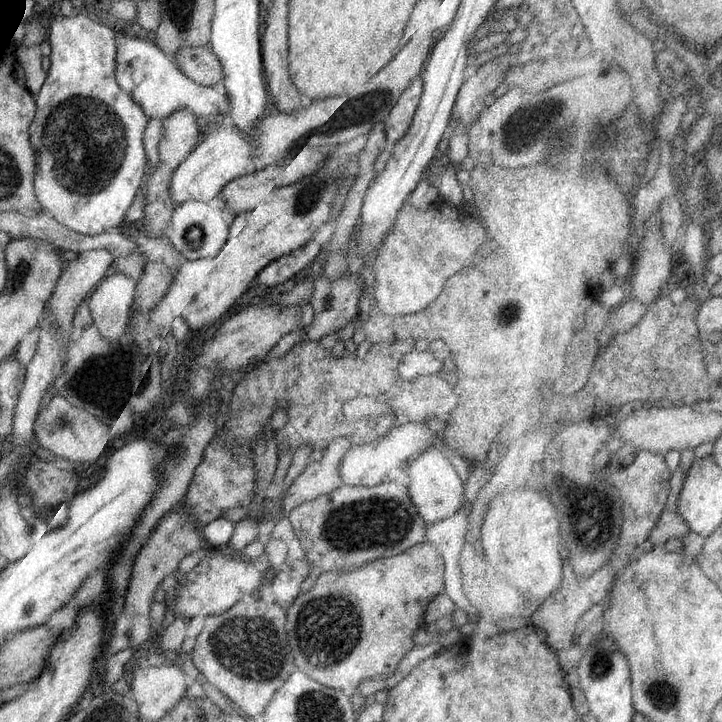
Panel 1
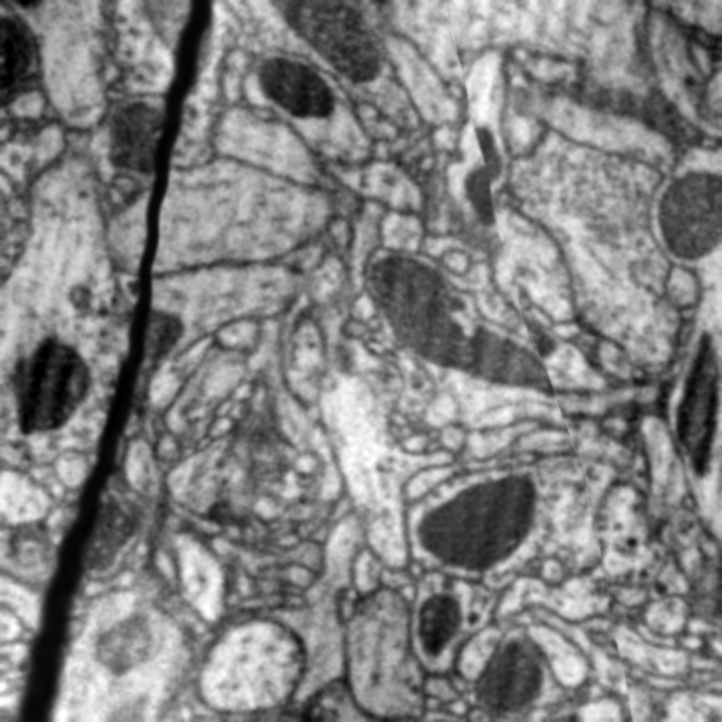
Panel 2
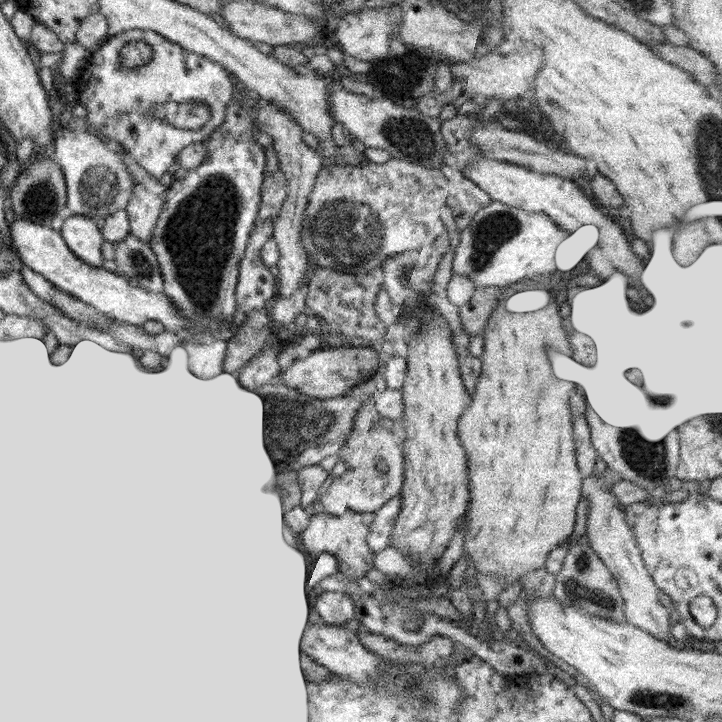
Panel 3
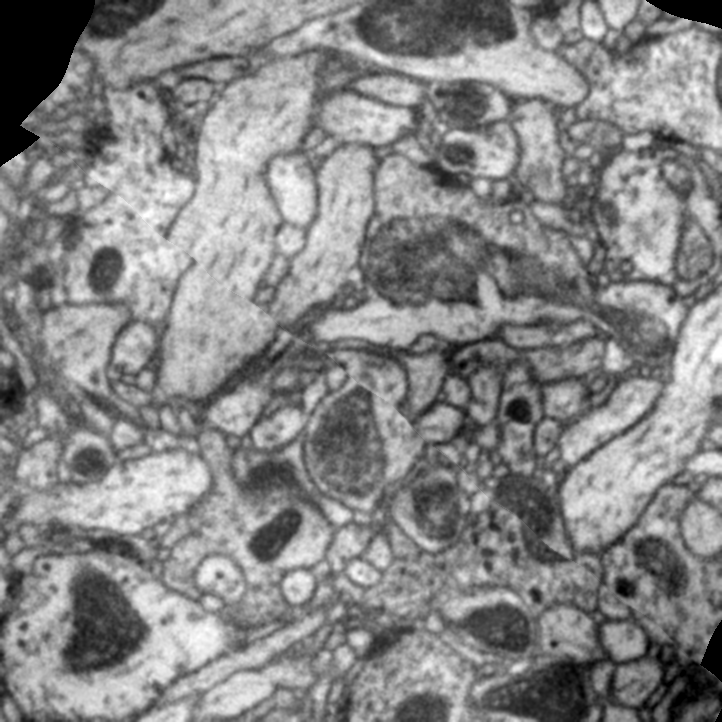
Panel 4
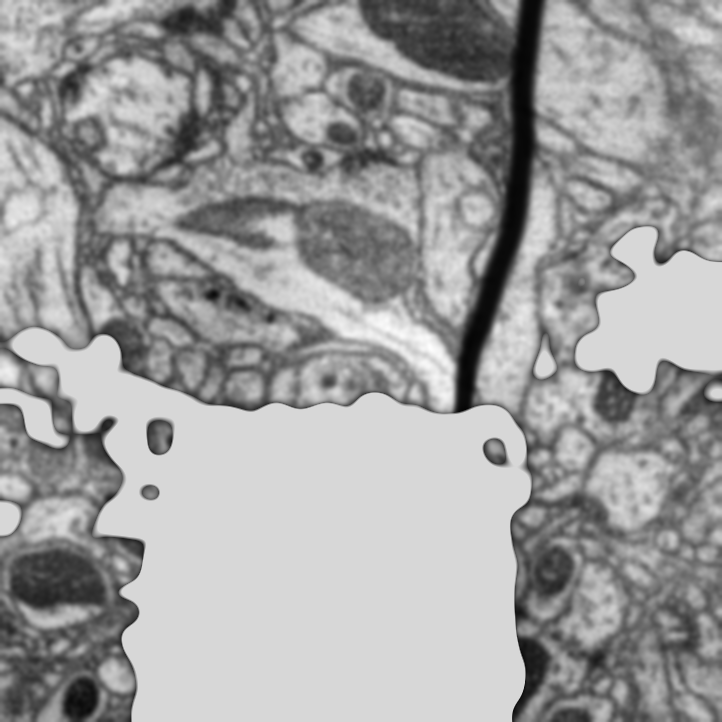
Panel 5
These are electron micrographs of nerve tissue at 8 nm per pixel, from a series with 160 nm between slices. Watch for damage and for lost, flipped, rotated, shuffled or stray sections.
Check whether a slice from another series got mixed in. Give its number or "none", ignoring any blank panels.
1

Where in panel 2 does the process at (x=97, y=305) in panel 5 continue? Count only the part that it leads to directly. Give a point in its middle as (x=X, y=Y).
(x=474, y=658)

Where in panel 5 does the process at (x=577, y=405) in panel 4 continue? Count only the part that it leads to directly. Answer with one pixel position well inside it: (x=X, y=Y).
(x=166, y=328)

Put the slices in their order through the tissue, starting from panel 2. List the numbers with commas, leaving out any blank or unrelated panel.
2, 3, 4, 5

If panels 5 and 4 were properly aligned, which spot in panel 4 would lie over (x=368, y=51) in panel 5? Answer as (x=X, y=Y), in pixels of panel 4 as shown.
(x=489, y=72)

